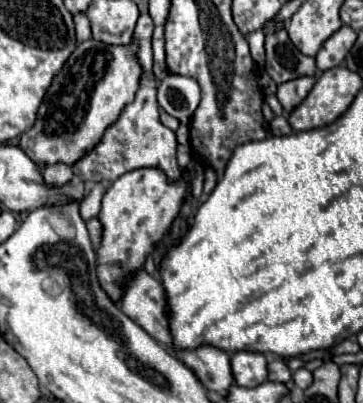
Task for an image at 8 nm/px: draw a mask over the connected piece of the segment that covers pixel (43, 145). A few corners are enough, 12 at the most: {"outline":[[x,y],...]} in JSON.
{"outline":[[81,42],[21,148],[73,164],[133,102],[135,46]]}

